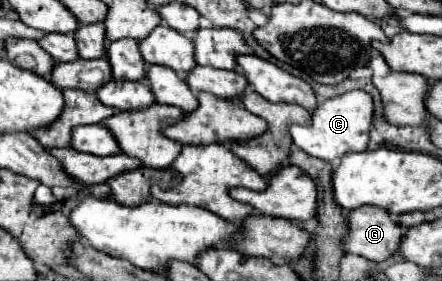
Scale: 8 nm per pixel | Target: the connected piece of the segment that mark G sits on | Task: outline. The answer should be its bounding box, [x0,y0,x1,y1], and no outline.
[343,206,403,262]

